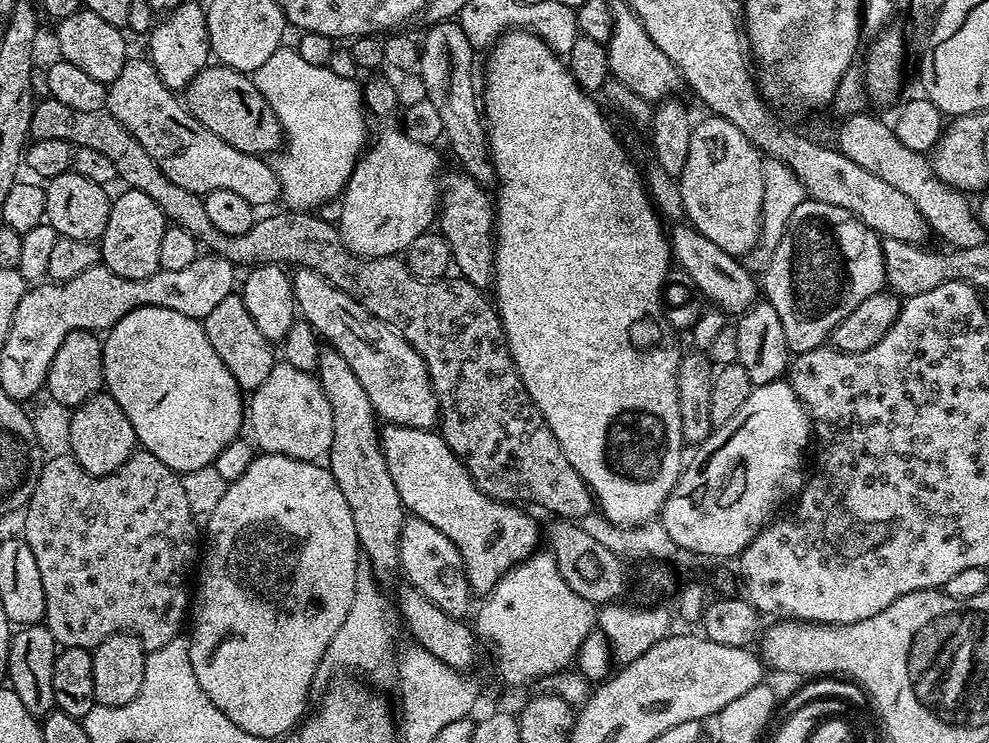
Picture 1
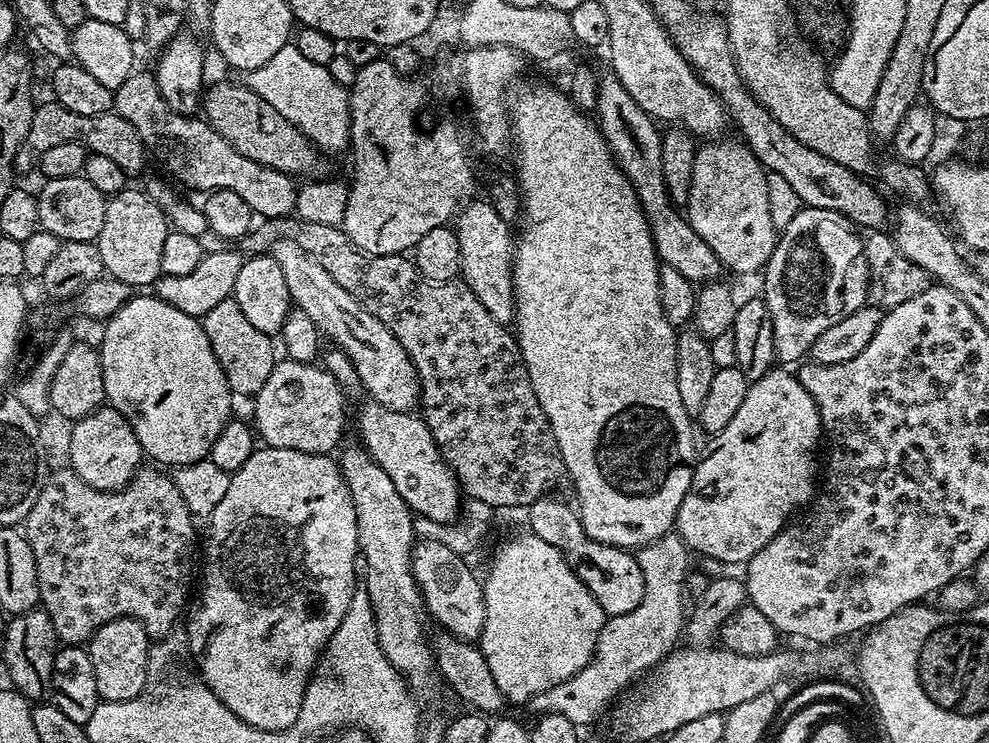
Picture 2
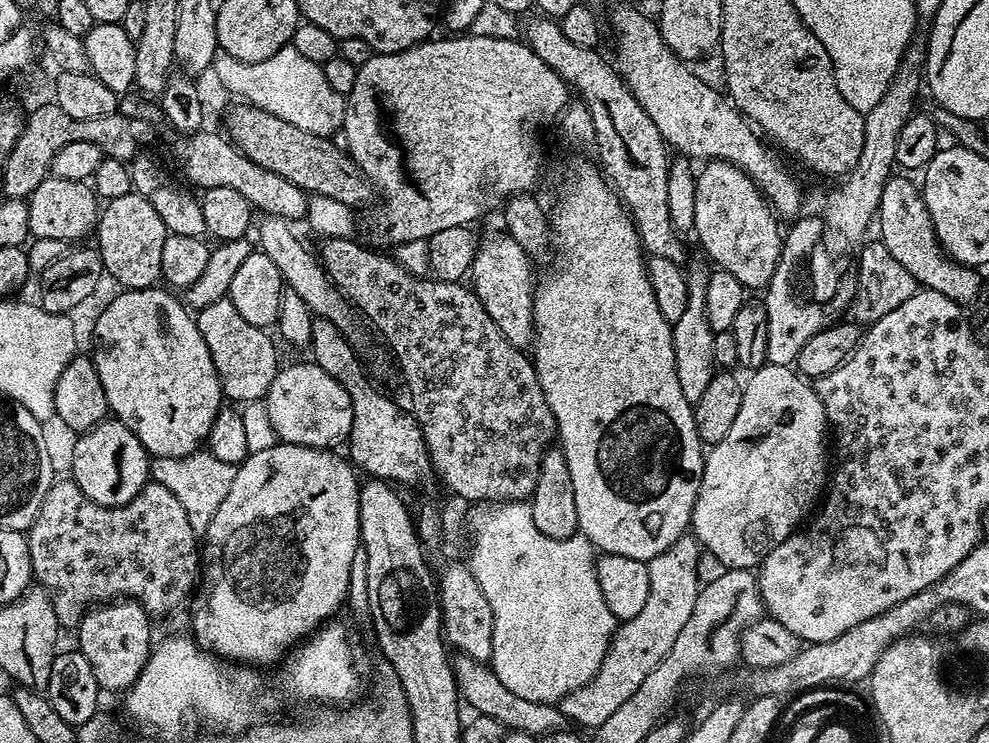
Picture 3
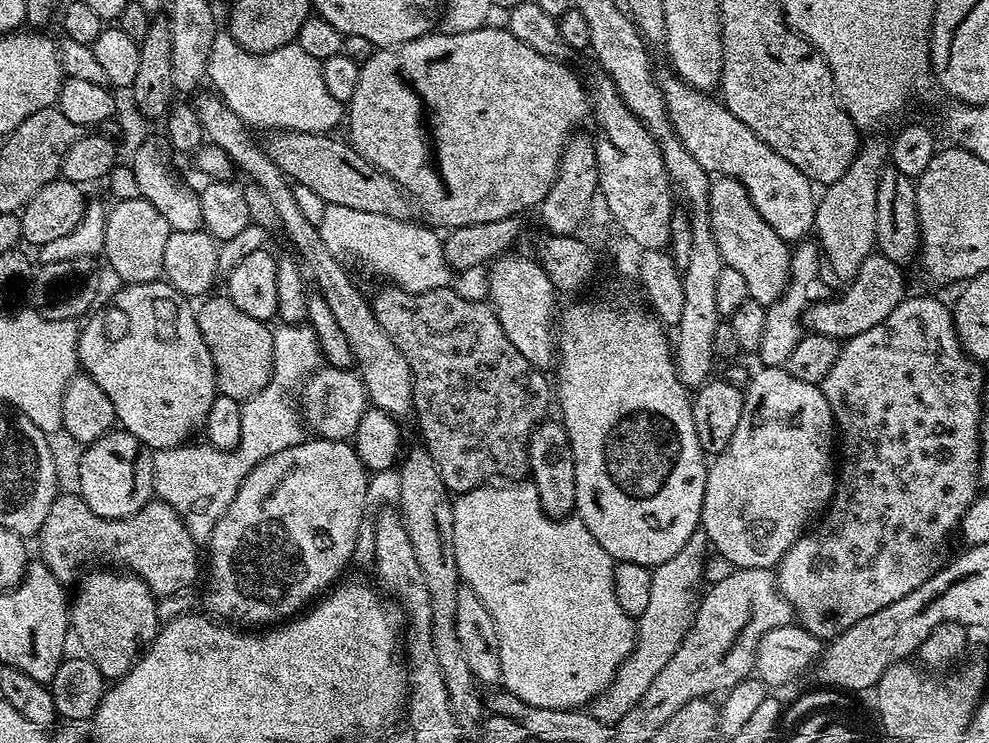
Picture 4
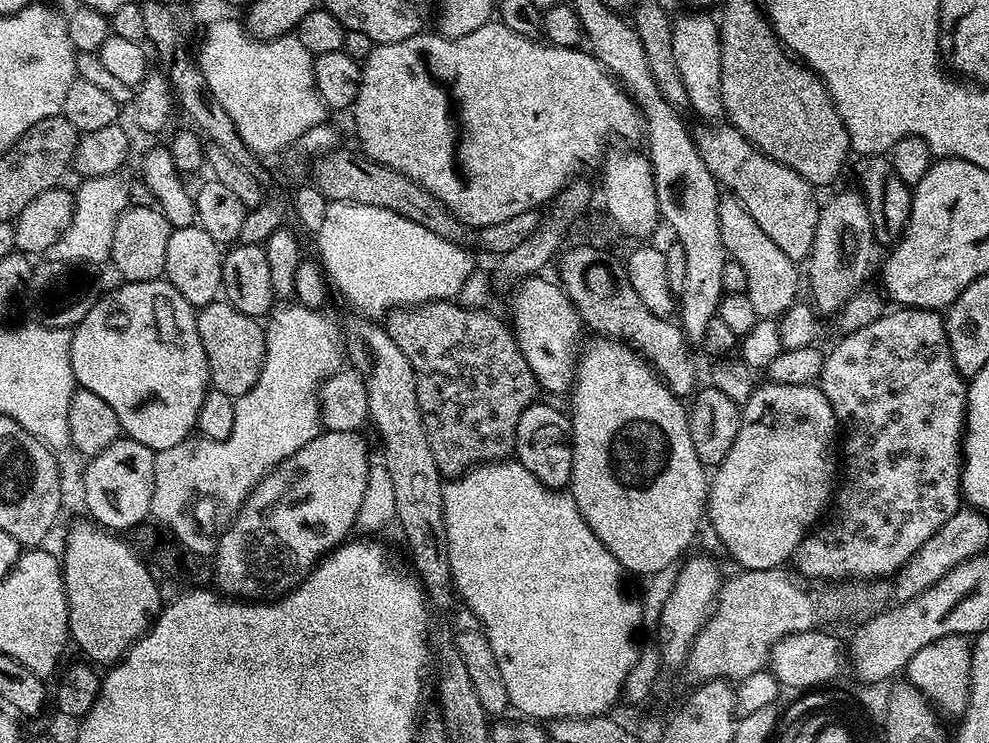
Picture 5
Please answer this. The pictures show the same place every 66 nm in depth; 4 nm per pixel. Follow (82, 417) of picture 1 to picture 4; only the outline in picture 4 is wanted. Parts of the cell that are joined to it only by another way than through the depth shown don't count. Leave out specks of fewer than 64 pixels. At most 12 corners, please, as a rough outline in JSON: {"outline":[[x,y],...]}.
{"outline":[[113,430],[81,454],[80,497],[102,518],[153,499],[152,452]]}

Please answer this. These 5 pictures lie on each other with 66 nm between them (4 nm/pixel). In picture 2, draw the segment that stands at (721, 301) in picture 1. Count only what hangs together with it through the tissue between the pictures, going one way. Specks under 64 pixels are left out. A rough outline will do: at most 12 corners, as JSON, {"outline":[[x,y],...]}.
{"outline":[[611,74],[594,120],[648,219],[656,255],[703,286],[718,257],[678,213],[662,135]]}

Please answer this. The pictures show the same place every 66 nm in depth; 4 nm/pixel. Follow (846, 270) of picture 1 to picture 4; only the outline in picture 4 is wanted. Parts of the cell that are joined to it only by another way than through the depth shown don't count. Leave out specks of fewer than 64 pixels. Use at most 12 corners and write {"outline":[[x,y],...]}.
{"outline":[[818,244],[791,249],[788,288],[767,305],[758,353],[783,368],[806,334],[804,313],[829,295],[816,273]]}

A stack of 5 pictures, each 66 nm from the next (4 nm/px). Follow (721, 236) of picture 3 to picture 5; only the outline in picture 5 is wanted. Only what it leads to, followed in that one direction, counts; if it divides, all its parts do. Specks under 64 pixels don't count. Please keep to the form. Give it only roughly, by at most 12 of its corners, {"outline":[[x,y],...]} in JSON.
{"outline":[[728,194],[718,226],[757,317],[797,303],[802,272]]}

